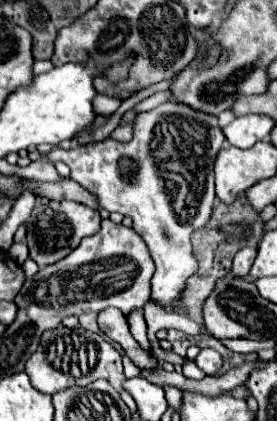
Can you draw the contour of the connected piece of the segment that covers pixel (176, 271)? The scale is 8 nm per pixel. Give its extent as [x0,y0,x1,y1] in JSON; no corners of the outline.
[42,102,224,310]

